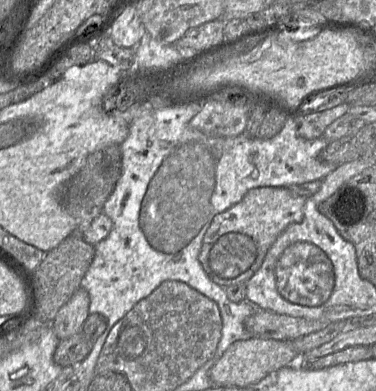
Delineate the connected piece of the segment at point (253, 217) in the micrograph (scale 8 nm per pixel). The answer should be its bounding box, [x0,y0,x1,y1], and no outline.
[199,187,306,284]

